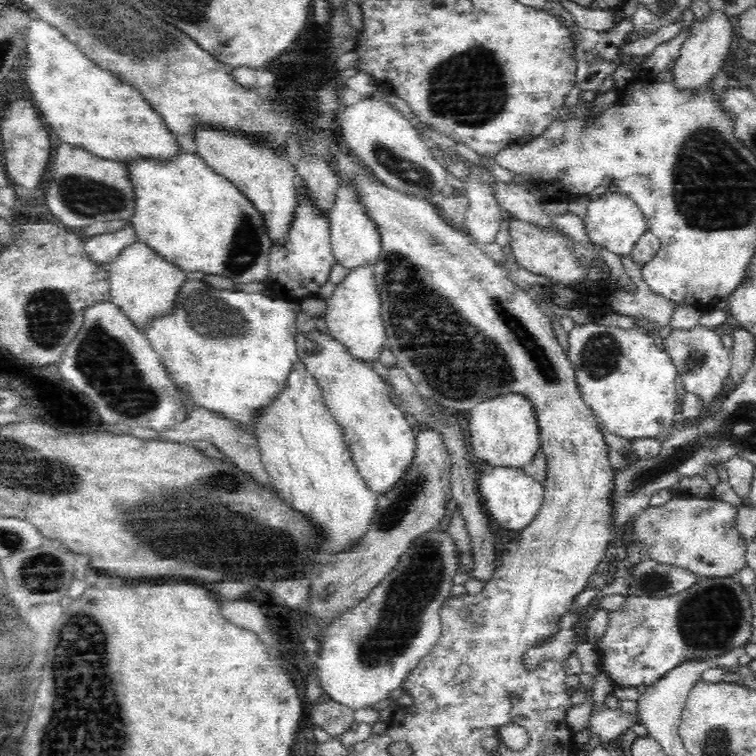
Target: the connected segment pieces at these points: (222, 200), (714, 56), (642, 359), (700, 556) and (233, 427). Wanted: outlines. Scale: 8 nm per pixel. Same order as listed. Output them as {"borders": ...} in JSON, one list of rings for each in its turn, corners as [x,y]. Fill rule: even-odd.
{"borders":[[[[182,150],[172,158],[140,157],[126,163],[135,190],[135,213],[130,224],[140,241],[186,273],[222,275],[232,279],[236,285],[266,282],[272,239],[264,217],[236,185],[210,168],[198,154],[188,154]]],[[[711,11],[710,16],[703,22],[693,24],[690,35],[680,50],[680,56],[673,64],[676,89],[680,91],[702,91],[714,82],[717,73],[723,66],[725,57],[730,52],[734,30],[732,30],[729,17],[720,11]]],[[[593,321],[587,324],[575,324],[569,332],[568,342],[569,361],[574,367],[582,398],[597,416],[604,430],[630,441],[654,438],[671,430],[677,406],[677,370],[670,355],[665,350],[660,350],[649,334],[644,334],[638,329],[605,326]]],[[[676,493],[661,507],[649,507],[644,510],[634,522],[632,540],[641,548],[643,559],[649,559],[660,564],[668,564],[685,569],[696,576],[716,578],[735,577],[742,568],[746,568],[746,543],[737,528],[739,506],[716,498],[694,498]]],[[[193,406],[190,415],[186,420],[179,422],[174,427],[169,427],[164,432],[158,432],[159,438],[164,441],[178,442],[182,444],[194,444],[198,440],[205,440],[214,444],[224,456],[227,456],[234,465],[240,470],[252,475],[256,481],[264,483],[266,486],[272,486],[270,475],[264,468],[261,461],[261,452],[256,435],[250,433],[248,429],[242,429],[236,421],[232,421],[218,412],[205,409],[200,406]]]]}

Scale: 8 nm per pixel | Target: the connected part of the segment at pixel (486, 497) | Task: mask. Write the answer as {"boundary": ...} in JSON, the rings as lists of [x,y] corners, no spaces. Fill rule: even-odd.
{"boundary":[[[492,467],[477,480],[483,507],[501,528],[508,531],[524,531],[536,519],[544,502],[545,486],[526,474],[522,468]]]}

